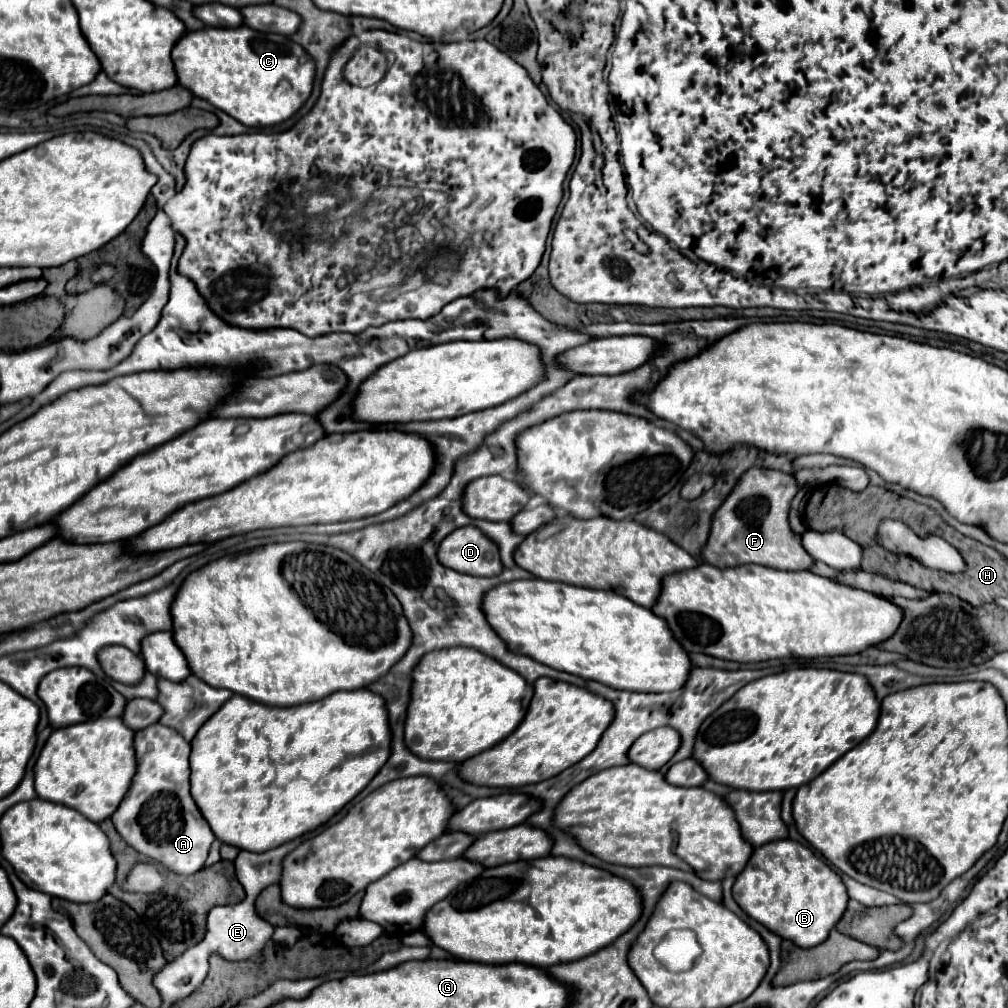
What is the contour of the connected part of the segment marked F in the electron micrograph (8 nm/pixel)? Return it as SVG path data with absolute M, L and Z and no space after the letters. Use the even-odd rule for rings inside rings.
M759 467L745 471L741 483L737 483L713 517L709 537L700 555L702 562L719 569L745 563L757 563L785 571L811 569L815 561L803 549L801 535L793 533L787 521L789 503L797 489L799 485L795 475Z

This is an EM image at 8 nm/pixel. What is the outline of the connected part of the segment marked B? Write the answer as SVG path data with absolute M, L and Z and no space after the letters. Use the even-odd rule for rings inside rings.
M779 839L757 847L745 869L737 875L733 897L751 919L799 947L823 943L849 903L843 879L809 847L793 839Z

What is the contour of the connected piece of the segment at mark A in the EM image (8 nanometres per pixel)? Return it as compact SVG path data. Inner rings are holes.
M155 723L135 733L135 751L139 765L137 775L129 795L125 795L111 819L115 829L135 851L161 863L171 873L199 873L205 867L215 835L189 793L191 745L177 731Z

